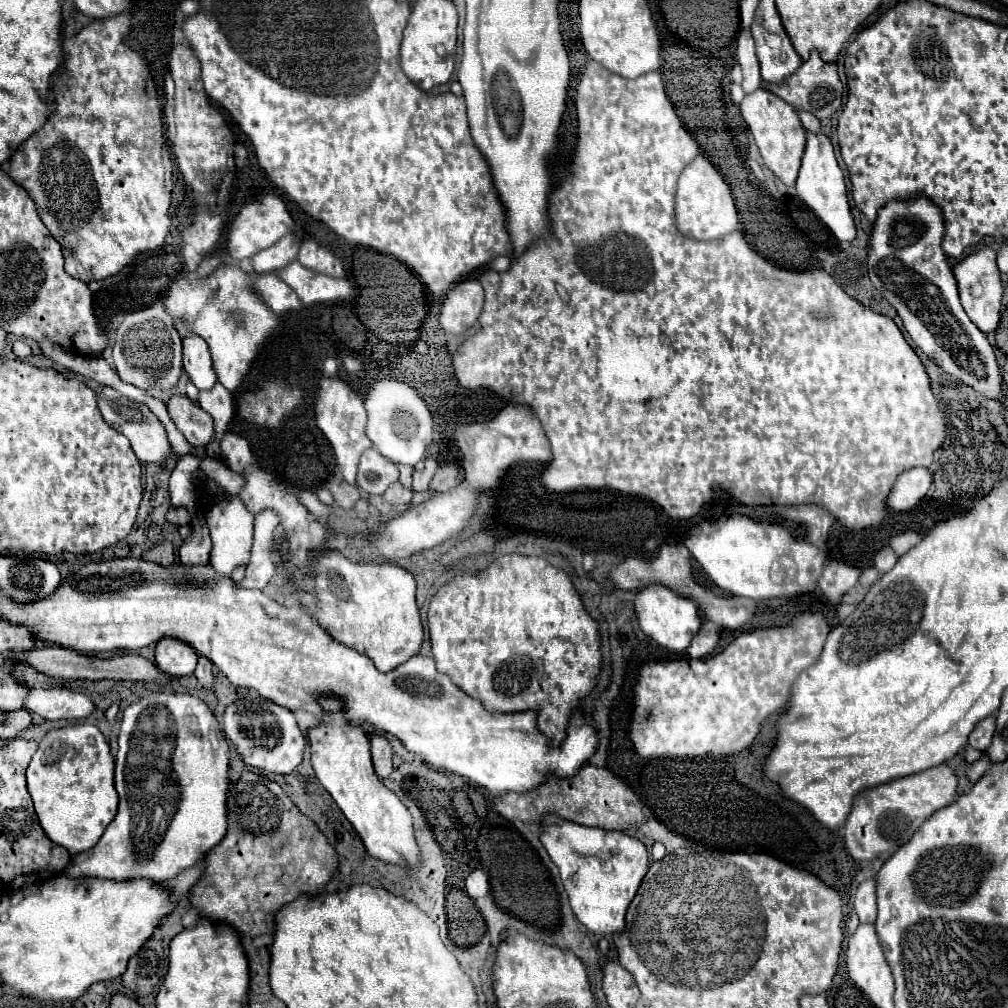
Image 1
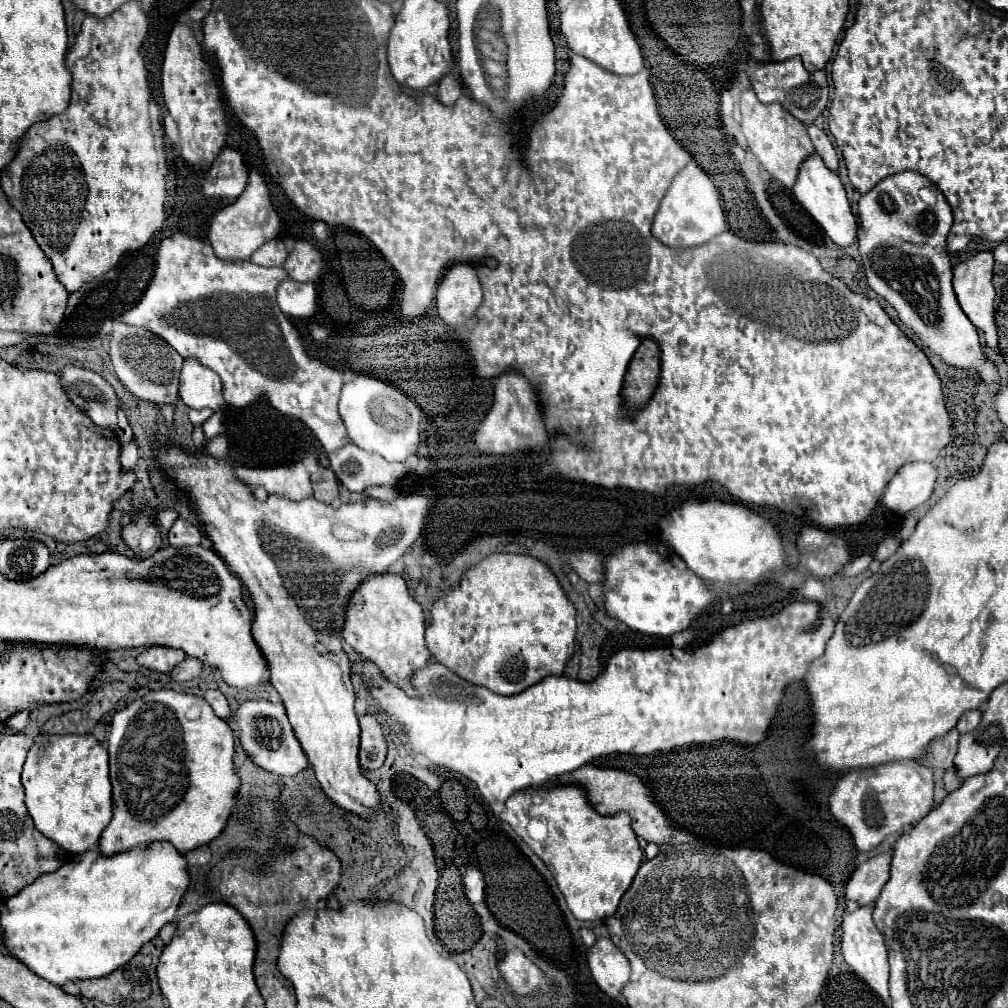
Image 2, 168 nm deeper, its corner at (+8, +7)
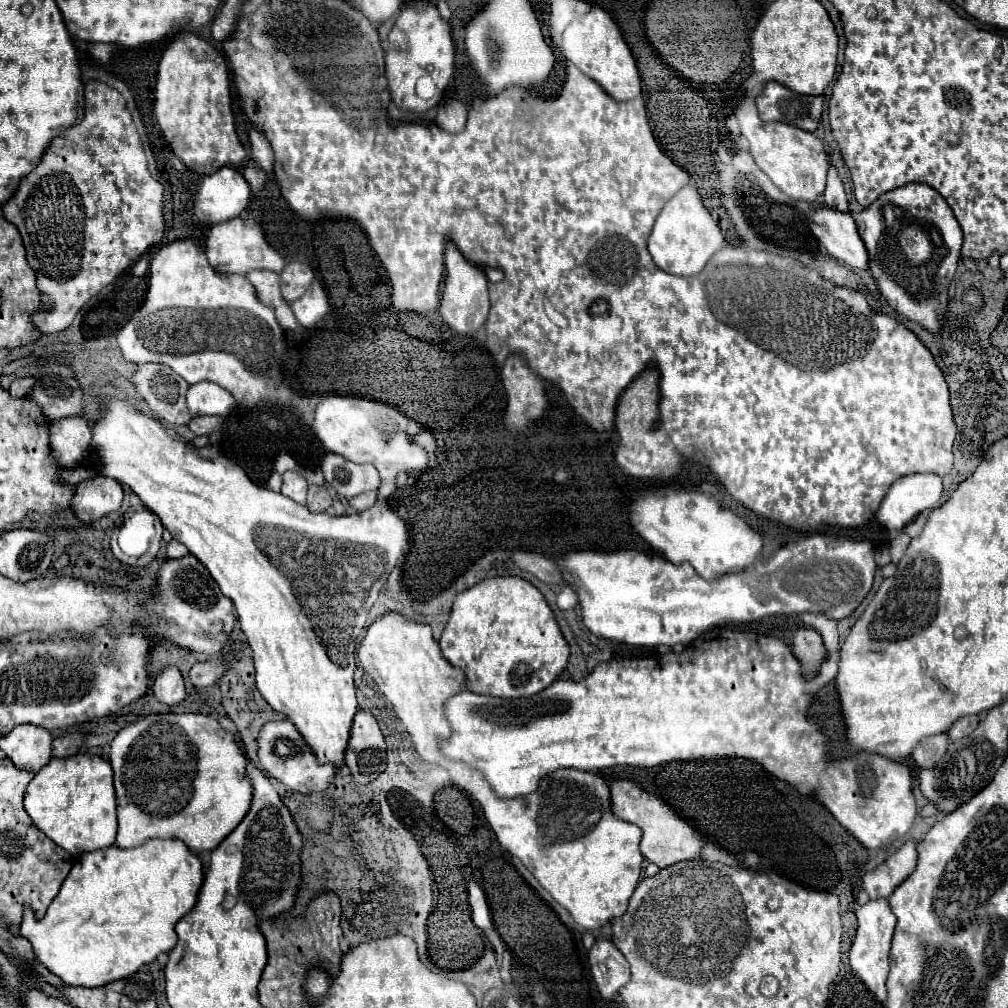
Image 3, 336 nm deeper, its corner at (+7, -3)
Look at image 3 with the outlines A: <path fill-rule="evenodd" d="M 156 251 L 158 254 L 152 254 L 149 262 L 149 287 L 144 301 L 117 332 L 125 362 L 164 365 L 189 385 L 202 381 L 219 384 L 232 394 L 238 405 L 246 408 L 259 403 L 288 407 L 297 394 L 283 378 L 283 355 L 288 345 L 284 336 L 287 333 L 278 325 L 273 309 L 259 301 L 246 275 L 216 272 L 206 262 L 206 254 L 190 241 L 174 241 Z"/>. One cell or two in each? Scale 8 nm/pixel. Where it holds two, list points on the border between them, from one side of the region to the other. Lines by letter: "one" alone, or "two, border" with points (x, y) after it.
A: one

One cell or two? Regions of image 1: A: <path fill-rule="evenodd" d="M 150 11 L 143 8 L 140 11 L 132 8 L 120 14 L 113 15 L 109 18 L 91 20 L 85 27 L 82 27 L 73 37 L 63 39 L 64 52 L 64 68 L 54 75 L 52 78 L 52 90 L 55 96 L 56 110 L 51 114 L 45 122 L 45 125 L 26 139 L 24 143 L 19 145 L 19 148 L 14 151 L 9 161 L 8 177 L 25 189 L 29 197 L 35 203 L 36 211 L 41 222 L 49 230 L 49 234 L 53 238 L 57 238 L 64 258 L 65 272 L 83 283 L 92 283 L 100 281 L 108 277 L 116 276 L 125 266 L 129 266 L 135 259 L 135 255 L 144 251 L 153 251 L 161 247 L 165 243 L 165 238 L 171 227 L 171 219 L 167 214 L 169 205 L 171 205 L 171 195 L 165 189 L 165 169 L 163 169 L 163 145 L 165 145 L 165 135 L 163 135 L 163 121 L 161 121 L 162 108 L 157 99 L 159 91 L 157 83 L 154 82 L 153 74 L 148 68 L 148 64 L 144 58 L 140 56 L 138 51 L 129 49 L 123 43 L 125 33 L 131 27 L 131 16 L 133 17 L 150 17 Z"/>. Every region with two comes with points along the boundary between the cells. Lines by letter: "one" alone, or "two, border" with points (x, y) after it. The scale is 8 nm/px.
A: one

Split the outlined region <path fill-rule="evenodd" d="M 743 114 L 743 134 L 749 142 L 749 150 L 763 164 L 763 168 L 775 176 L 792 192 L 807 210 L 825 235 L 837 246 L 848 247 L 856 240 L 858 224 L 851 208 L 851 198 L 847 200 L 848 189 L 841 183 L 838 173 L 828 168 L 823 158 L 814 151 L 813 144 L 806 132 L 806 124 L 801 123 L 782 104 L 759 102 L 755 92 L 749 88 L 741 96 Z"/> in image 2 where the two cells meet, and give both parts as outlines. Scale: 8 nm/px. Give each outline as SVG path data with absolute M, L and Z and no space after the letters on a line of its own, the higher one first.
M749 88L741 96L741 114L743 114L743 134L749 142L749 150L763 164L763 168L775 176L784 186L792 189L803 160L814 152L813 144L806 132L806 124L801 123L782 104L764 104L759 102L755 92Z
M817 151L812 152L799 167L795 185L792 186L792 192L807 210L819 226L824 230L825 235L837 246L848 247L856 240L858 224L856 216L853 215L851 208L851 198L847 200L848 189L841 183L838 173L828 168L823 158Z

